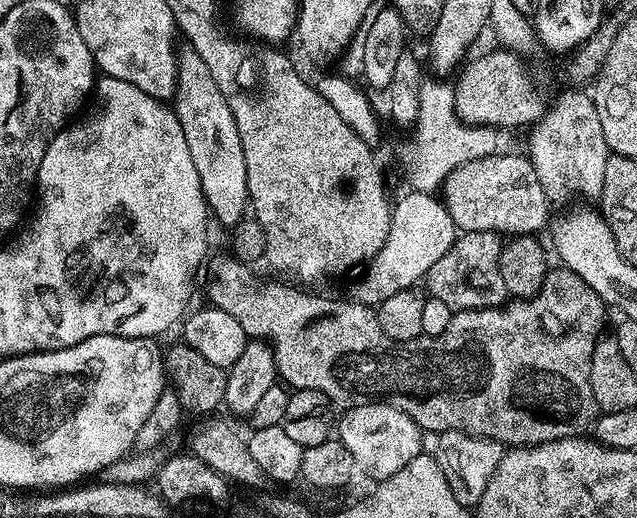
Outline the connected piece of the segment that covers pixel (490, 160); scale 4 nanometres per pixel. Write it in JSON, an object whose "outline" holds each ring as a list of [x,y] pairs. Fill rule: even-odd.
{"outline":[[[493,152],[453,168],[443,181],[443,203],[459,231],[504,230],[510,232],[506,234],[536,234],[542,226],[547,225],[549,205],[544,194],[537,190],[534,162],[520,154],[499,154]],[[535,192],[537,195],[534,198]]]}

